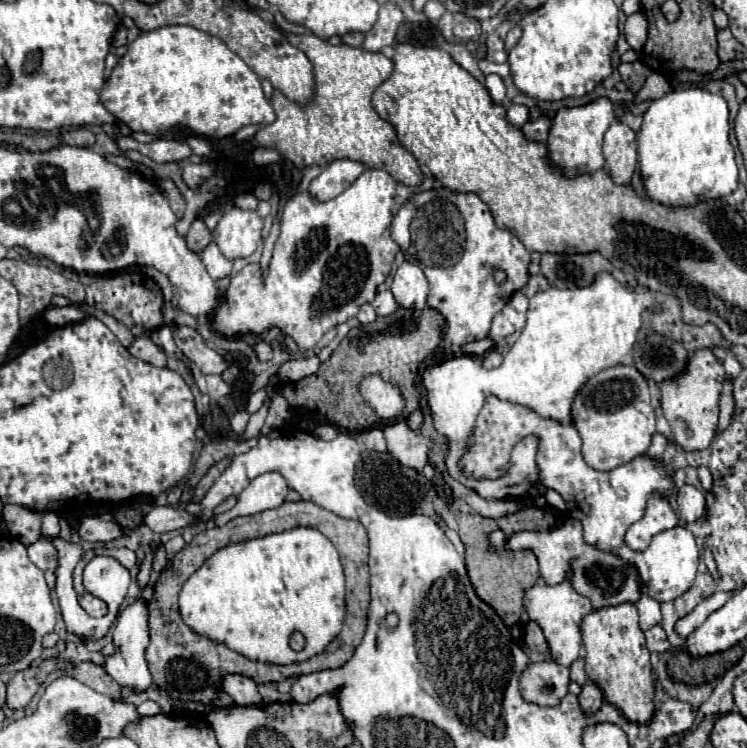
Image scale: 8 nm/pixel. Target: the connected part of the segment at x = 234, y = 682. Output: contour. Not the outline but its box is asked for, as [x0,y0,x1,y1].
[223,674,263,706]

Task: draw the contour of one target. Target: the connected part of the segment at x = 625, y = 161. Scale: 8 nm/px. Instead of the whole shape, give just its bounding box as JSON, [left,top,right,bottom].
[603,122,637,184]

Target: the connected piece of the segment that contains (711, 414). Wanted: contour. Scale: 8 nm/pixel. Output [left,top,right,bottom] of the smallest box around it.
[661,350,723,452]

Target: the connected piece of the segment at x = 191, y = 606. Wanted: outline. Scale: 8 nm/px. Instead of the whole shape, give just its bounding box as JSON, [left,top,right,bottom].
[179,528,345,666]

